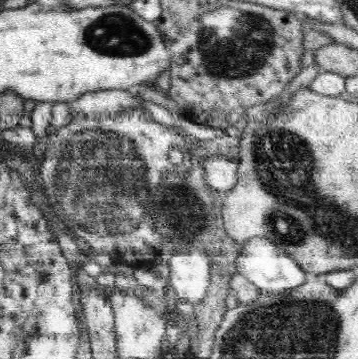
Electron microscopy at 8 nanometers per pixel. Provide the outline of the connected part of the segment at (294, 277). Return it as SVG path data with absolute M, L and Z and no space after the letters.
M251 237L243 243L243 250L236 259L236 272L256 285L263 294L281 293L306 283L305 271L301 266L287 252L263 237Z

